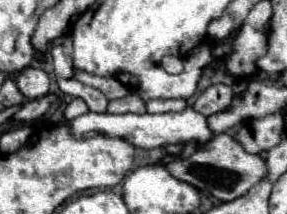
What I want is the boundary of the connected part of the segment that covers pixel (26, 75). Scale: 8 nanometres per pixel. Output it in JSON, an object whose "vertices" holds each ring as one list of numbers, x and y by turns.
{"vertices":[[26,68,26,70,22,70,18,74,16,86,24,94,26,100,32,100,32,98,40,98,40,96,48,94,48,90,50,90,50,78,48,78,48,74,44,70]]}

